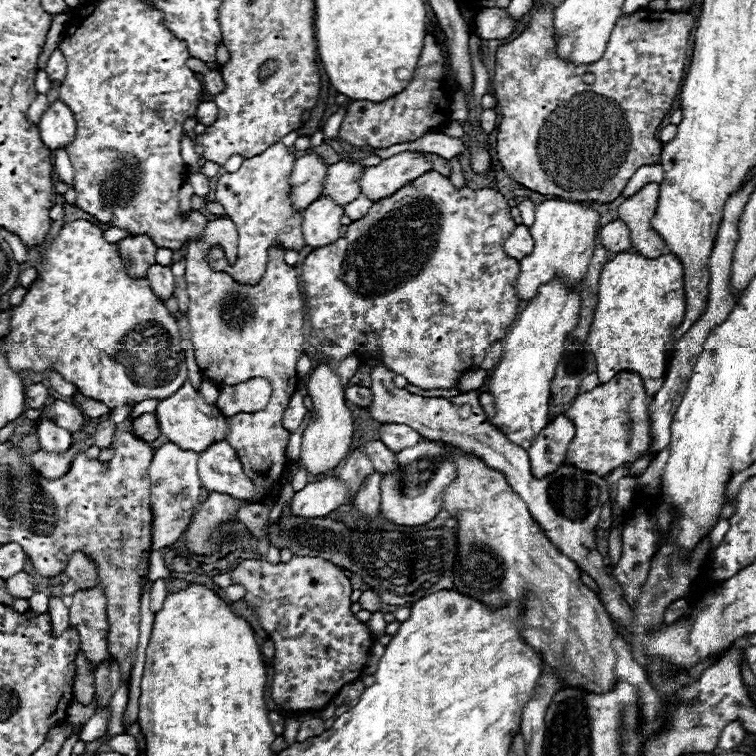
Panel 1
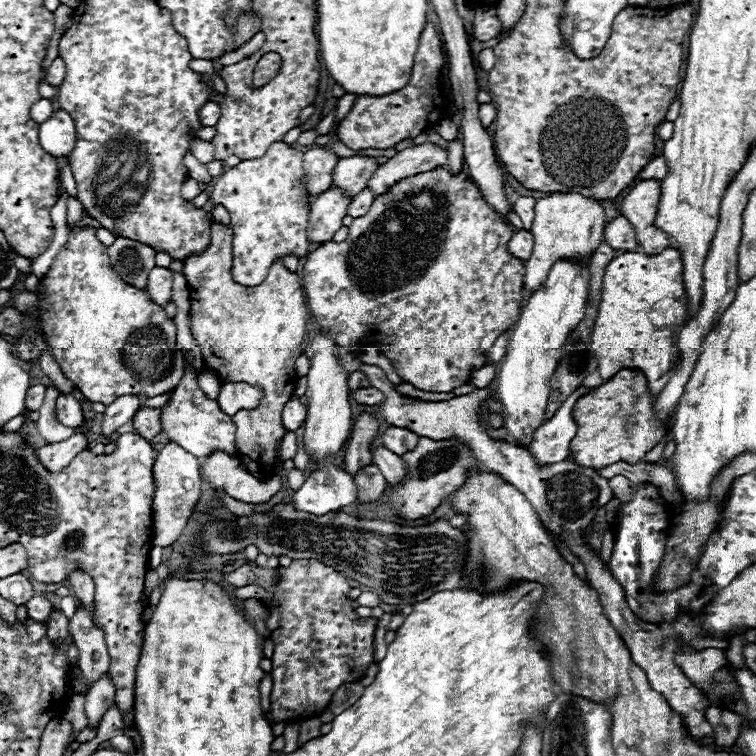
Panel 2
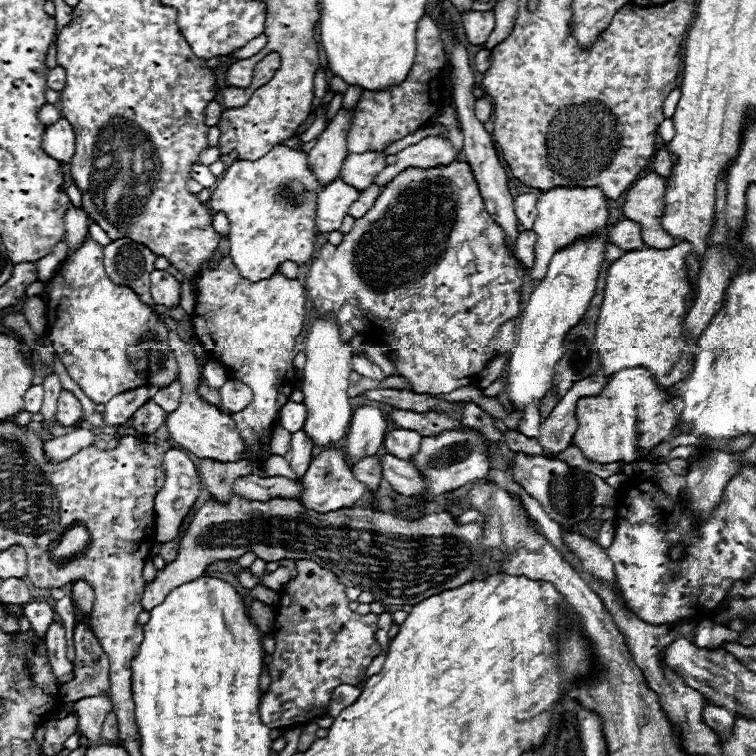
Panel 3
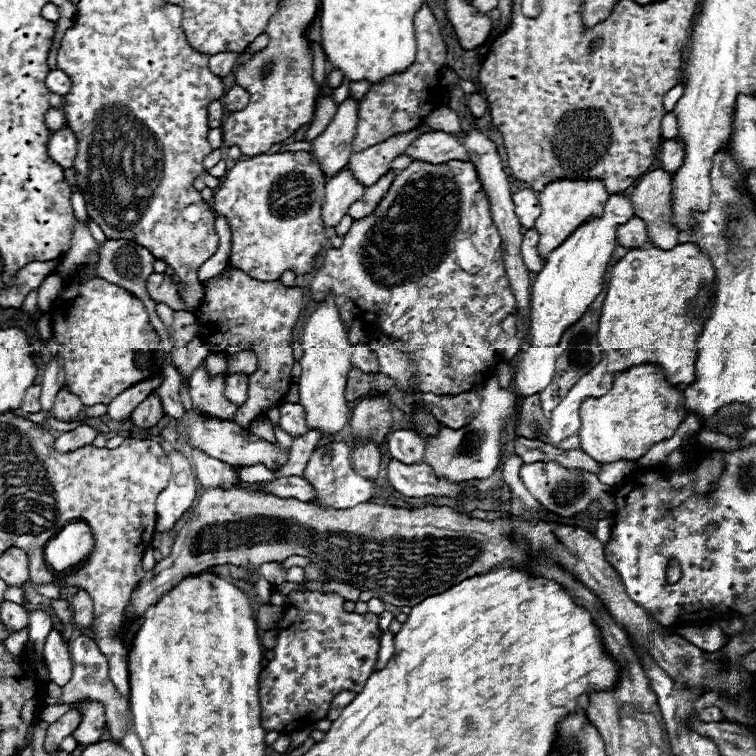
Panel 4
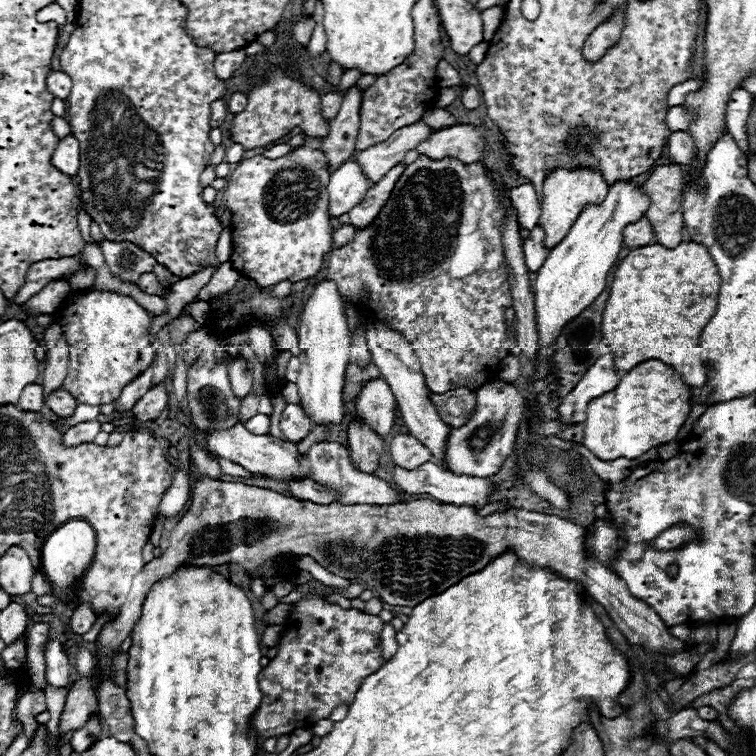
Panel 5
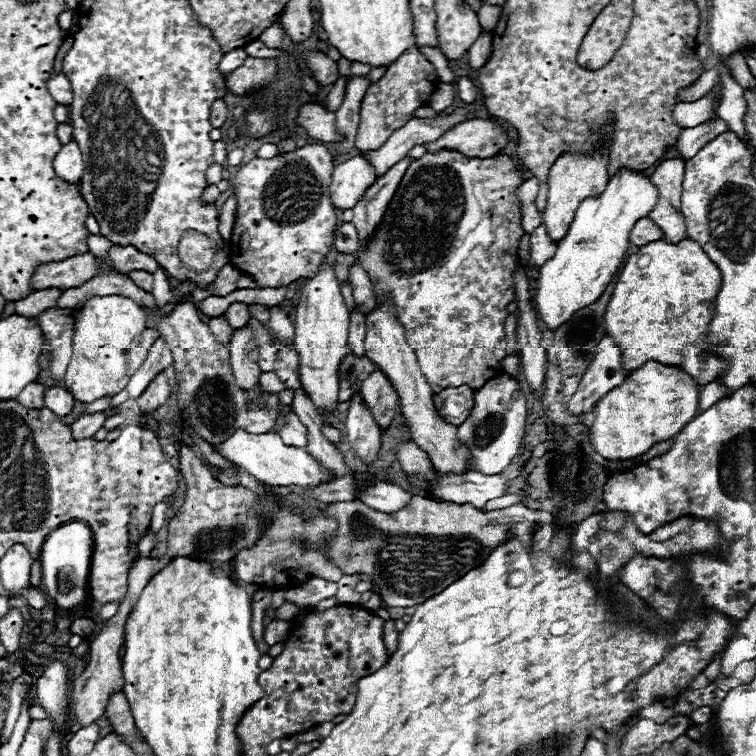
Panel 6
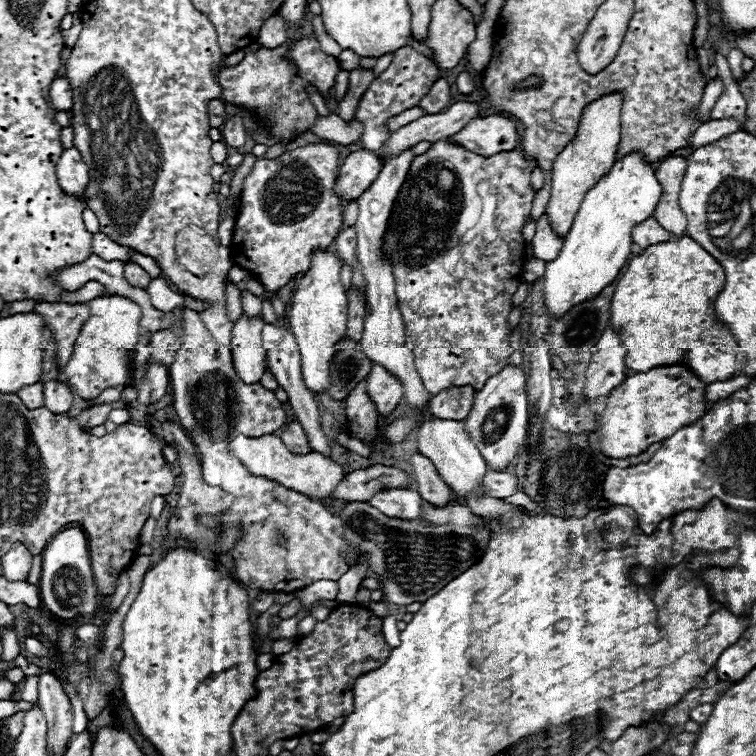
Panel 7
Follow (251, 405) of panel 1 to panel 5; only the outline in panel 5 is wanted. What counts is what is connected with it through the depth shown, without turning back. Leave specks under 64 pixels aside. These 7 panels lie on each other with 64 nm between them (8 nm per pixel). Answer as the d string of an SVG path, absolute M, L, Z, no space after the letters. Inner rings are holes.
M234 358L230 360L228 364L228 374L230 374L230 384L232 384L232 390L236 396L244 398L250 394L250 388L252 388L252 372L248 370L246 366L246 360L244 358Z

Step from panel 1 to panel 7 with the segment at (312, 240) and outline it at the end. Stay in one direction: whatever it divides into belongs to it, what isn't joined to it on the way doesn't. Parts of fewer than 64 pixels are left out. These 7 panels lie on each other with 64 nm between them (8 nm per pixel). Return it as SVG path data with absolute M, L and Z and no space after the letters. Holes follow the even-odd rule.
M360 148L342 162L334 190L340 194L342 200L358 198L366 190L366 186L374 182L380 168L380 158L372 150Z

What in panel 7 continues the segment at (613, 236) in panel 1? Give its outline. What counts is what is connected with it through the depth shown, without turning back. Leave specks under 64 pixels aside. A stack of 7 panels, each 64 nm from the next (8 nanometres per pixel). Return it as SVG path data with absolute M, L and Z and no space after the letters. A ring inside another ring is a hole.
M652 216L634 228L634 244L638 244L642 250L646 250L648 246L658 244L658 242L670 242L672 238L674 238L674 234L664 230Z

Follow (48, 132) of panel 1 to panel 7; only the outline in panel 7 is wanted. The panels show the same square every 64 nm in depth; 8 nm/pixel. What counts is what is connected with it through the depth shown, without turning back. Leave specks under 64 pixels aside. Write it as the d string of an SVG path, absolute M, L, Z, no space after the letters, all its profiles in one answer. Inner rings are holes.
M76 148L64 150L56 166L56 176L64 194L76 196L78 200L84 202L84 190L88 186L90 176L88 176L88 166L82 162L82 156Z

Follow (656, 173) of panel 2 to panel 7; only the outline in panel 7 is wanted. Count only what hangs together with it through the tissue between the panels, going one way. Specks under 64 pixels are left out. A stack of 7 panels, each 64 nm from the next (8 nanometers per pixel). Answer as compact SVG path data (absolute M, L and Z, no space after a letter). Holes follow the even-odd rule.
M724 118L724 120L712 120L712 122L704 122L692 136L692 148L700 148L704 144L710 144L722 136L728 136L732 132L738 132L740 126L734 118Z

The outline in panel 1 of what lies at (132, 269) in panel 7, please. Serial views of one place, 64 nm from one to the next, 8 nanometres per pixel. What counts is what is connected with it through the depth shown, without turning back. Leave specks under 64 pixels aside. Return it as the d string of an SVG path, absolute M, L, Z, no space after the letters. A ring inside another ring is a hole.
M154 264L148 268L148 274L146 274L148 282L150 282L150 288L154 290L156 298L166 302L170 296L172 296L172 290L174 290L174 276L172 276L172 270L168 266L160 266L160 264Z

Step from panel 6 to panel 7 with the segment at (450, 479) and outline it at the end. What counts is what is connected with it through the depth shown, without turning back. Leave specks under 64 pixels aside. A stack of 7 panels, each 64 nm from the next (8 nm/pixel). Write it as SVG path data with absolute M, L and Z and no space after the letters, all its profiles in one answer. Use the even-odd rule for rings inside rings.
M488 472L482 486L492 498L508 498L518 492L518 478L514 472Z

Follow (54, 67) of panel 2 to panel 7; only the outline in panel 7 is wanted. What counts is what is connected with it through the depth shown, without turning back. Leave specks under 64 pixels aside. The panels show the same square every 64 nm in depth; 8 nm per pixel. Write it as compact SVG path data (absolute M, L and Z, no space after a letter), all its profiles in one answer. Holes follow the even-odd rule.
M56 78L52 82L50 100L52 100L54 110L64 110L64 112L72 110L72 88L66 78Z

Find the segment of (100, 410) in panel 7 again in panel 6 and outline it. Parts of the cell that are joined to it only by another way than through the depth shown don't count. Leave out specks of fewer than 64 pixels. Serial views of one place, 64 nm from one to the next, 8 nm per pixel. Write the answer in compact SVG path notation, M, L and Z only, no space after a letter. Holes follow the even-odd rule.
M96 412L96 414L82 414L74 424L72 424L72 434L74 438L92 438L106 420L106 412Z

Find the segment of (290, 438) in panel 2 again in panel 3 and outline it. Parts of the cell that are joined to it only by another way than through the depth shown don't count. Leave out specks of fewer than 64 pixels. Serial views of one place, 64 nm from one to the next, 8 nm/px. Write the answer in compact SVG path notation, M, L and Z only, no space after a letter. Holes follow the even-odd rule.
M278 426L276 434L274 434L274 440L270 442L270 452L278 454L278 456L284 456L290 450L290 438L292 438L292 434L286 432L282 426Z

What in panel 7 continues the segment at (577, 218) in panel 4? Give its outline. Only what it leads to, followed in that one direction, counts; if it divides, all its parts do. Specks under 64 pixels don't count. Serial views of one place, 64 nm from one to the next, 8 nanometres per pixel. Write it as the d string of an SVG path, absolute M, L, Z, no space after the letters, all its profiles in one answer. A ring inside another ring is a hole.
M606 94L592 104L588 104L582 110L580 124L578 124L578 134L572 142L566 144L566 148L558 154L552 170L552 196L548 202L548 216L552 222L552 228L560 234L566 236L574 224L574 216L580 210L582 200L586 198L588 190L610 170L618 142L620 142L620 110L622 110L622 94Z

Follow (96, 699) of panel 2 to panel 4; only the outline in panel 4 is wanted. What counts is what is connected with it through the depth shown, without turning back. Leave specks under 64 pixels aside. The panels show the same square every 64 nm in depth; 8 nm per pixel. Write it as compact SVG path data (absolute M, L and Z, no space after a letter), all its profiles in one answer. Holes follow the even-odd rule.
M96 700L92 704L82 706L82 710L84 710L84 718L74 732L74 738L76 738L76 744L84 748L84 746L90 746L90 744L96 744L102 738L106 720L104 720L102 704L96 702ZM46 706L42 712L40 712L40 720L42 722L56 722L64 712L68 710L68 706Z

